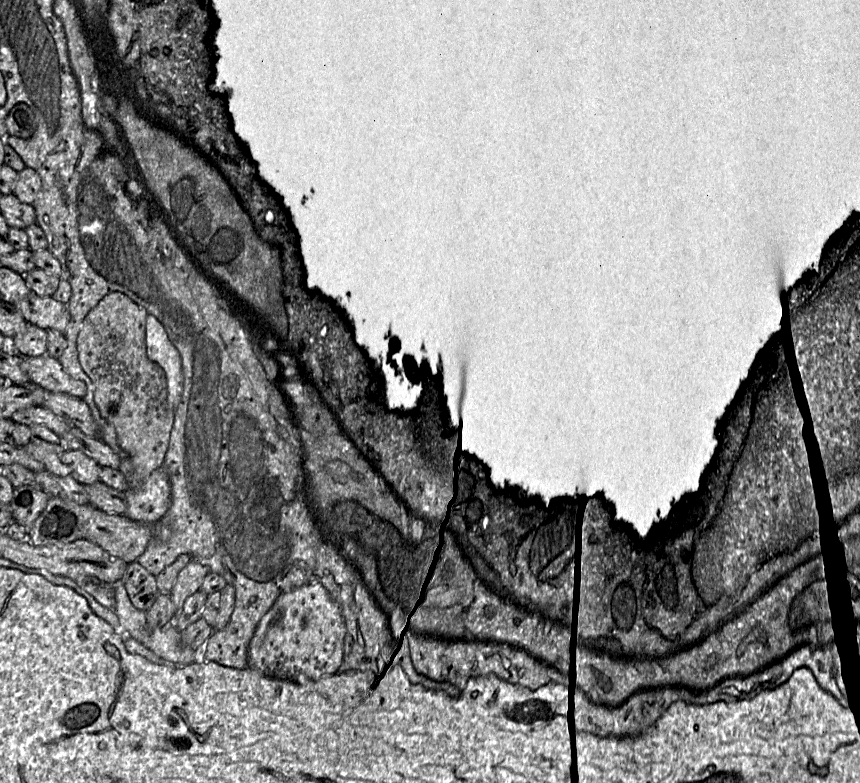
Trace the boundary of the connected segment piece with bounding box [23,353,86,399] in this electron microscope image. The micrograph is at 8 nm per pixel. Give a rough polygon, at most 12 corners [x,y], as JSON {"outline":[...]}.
{"outline":[[47,353],[24,357],[32,384],[80,399],[85,384]]}

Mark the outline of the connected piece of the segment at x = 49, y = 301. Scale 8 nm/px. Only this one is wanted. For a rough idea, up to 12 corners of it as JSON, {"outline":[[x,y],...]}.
{"outline":[[29,293],[18,304],[27,323],[64,334],[66,304]]}

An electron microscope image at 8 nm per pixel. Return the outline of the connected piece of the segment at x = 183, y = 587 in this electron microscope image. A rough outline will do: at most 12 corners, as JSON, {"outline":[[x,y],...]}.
{"outline":[[192,559],[169,595],[178,613],[200,590],[209,568]]}

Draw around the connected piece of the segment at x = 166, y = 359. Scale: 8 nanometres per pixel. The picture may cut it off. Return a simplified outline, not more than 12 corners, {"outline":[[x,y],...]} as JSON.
{"outline":[[147,314],[146,355],[165,372],[167,403],[176,410],[183,373],[163,325]]}

